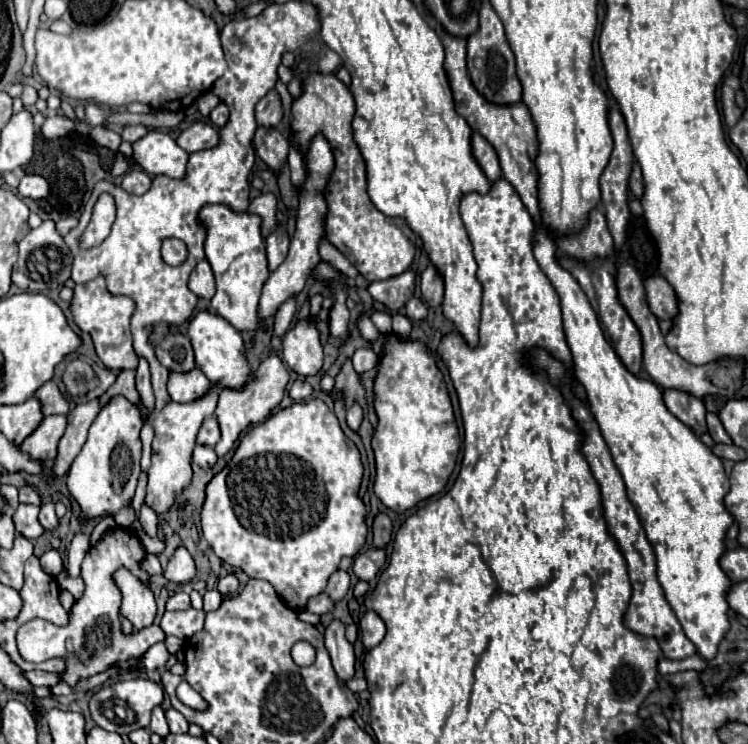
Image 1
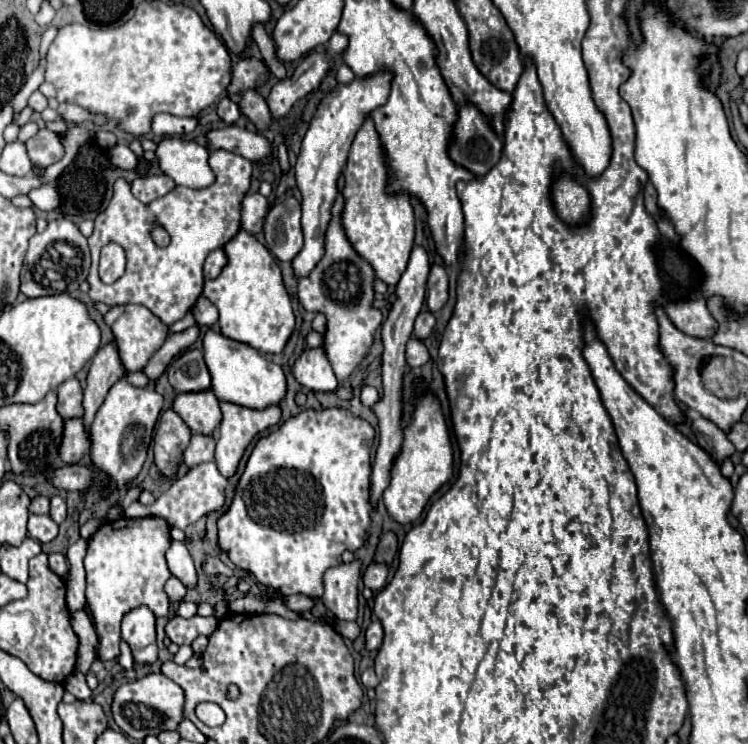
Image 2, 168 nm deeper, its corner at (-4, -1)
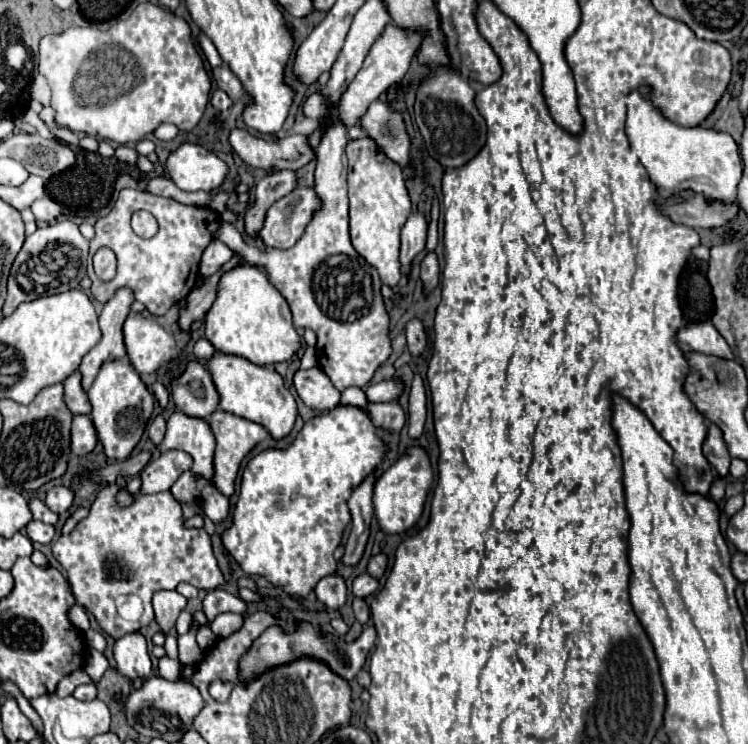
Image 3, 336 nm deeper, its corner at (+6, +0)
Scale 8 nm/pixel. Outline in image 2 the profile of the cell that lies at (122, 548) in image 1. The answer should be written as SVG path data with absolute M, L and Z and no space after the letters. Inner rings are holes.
M119 518L105 522L87 540L85 572L87 572L87 602L95 618L95 630L99 636L97 654L101 660L119 656L119 632L121 620L127 612L139 606L147 606L155 616L167 616L165 582L171 578L165 552L171 546L171 526L165 518Z

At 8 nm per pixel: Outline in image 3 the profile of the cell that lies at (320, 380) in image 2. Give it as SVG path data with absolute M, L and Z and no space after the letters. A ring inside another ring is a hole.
M319 367L299 369L293 377L293 385L303 403L311 409L325 411L339 405L341 393L333 387L329 377Z

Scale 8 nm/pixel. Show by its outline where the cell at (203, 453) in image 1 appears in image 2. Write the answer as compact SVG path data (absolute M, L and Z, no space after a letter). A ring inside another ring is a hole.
M205 462L199 464L195 468L191 468L183 478L173 480L173 484L169 486L167 492L163 492L153 504L141 504L141 502L133 502L127 510L125 516L127 518L145 518L145 516L163 516L169 520L171 526L175 528L187 528L189 524L197 522L199 518L217 512L223 508L225 504L225 488L227 488L227 478L221 476L219 468L215 466L215 462Z

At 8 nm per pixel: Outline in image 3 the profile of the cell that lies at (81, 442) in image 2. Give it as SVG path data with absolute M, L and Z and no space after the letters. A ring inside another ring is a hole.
M75 415L71 423L71 455L87 455L97 445L97 433L89 415Z

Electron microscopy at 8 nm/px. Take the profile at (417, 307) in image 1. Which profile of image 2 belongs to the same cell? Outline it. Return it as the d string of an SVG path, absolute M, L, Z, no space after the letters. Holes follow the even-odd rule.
M421 312L415 320L415 330L413 330L413 336L419 338L419 340L425 340L429 338L429 334L433 332L433 326L435 326L435 318L431 312Z

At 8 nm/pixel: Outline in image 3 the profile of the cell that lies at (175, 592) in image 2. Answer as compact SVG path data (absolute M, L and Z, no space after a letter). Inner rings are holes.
M157 591L153 595L155 619L163 633L169 633L169 629L175 625L175 619L185 609L185 603L187 599L177 591Z

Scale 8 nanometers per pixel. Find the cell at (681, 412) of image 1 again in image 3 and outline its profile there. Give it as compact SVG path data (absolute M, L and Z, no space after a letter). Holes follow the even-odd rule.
M711 421L707 423L707 437L705 437L705 443L703 443L703 455L717 469L717 473L721 477L725 477L729 473L731 455L729 455L725 443L723 443L721 429L717 425L713 425Z

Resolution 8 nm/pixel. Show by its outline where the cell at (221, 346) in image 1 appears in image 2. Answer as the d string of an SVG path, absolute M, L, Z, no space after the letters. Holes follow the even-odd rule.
M213 330L205 334L203 348L205 348L205 364L213 378L211 388L219 400L245 406L245 408L253 408L253 410L263 410L267 406L279 404L285 398L287 382L285 382L285 374L281 366L261 356L255 348L241 344L241 342L233 342Z

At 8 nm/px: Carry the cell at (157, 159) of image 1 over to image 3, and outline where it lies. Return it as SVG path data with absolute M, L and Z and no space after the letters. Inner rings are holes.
M183 143L169 153L165 171L181 191L217 191L227 177L227 165L201 145Z

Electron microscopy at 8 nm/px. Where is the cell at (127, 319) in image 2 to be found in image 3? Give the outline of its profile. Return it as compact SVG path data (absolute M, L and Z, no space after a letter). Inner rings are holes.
M173 305L165 315L157 317L151 315L149 311L135 313L131 311L123 323L123 337L125 337L125 347L127 347L127 357L135 371L139 373L153 373L157 371L165 361L177 357L185 343L189 341L189 333L183 333L177 327L177 317L179 317L179 305Z

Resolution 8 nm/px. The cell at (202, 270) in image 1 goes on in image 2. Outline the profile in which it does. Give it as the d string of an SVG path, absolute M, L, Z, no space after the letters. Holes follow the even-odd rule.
M219 248L219 250L213 250L207 260L205 260L205 268L203 268L203 274L205 278L217 278L223 270L223 266L227 264L227 256L225 256L225 250Z

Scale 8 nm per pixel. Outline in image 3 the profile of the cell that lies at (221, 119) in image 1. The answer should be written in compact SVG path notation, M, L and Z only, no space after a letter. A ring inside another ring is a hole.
M217 89L217 91L211 95L211 105L213 105L215 111L219 111L219 113L221 113L221 111L227 111L227 109L231 107L231 103L233 103L233 101L231 101L231 99L227 97L227 93L223 93L221 89Z

